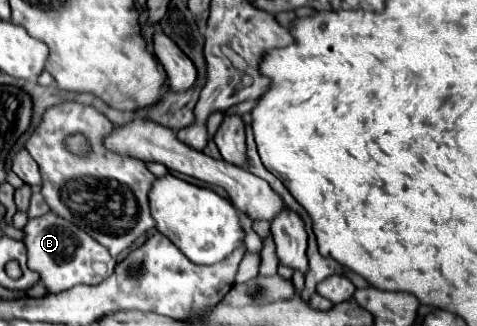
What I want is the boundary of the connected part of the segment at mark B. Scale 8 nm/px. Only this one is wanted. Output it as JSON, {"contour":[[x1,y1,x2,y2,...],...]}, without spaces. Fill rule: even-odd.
{"contour":[[51,211,41,217,29,219,23,227,23,233,23,243,27,247,27,267,39,273,41,283,47,287,49,293,59,293,81,283,99,285,113,273,113,267,117,263,117,259,113,259,109,251,91,235]]}

